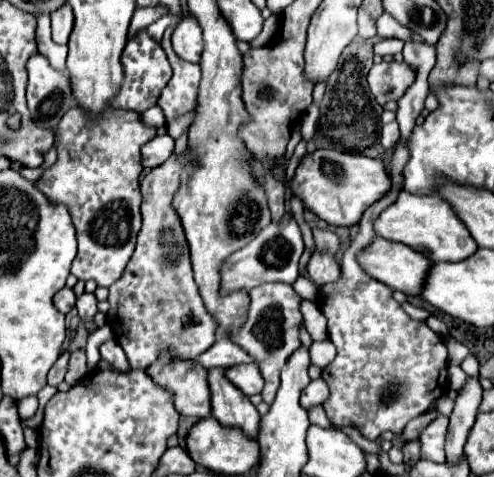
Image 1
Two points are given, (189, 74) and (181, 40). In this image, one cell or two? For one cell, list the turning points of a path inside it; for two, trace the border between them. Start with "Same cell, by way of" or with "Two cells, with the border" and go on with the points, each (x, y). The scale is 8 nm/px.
Two cells, with the border (174, 25), (173, 33), (171, 36), (171, 44), (173, 50), (178, 54), (178, 57), (181, 57), (182, 59), (184, 59), (184, 61), (199, 64)

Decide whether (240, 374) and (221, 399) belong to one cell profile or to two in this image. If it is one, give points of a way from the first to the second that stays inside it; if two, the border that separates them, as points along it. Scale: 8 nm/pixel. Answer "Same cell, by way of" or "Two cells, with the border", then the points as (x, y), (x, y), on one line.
Two cells, with the border (225, 370), (224, 375), (228, 378), (228, 381), (231, 381), (237, 388), (240, 388), (240, 391), (244, 393), (244, 395), (249, 396)

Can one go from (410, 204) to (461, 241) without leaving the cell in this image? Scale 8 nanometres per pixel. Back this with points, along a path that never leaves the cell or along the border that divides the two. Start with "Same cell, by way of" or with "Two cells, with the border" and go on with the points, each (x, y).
Same cell, by way of (461, 239)

